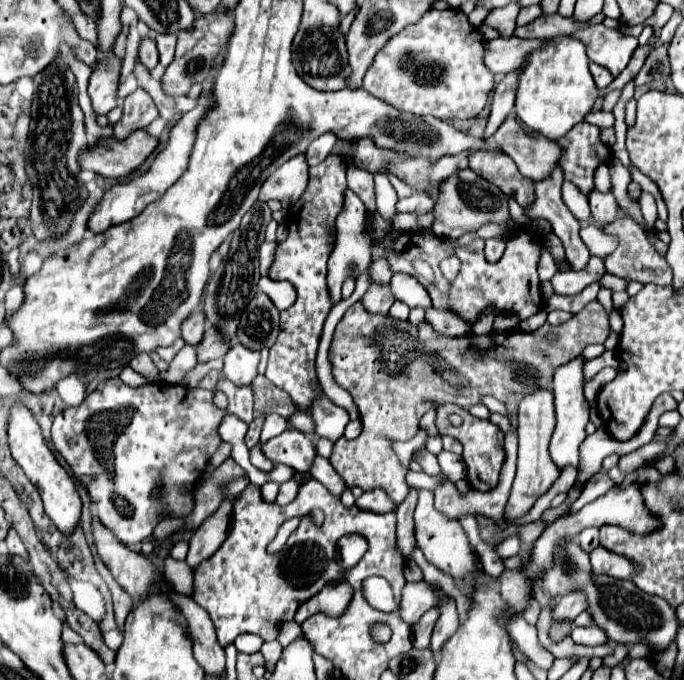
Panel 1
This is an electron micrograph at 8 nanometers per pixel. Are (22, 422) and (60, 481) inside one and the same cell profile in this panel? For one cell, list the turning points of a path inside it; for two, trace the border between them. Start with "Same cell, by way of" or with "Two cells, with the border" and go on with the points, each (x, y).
Same cell, by way of (33, 455)

